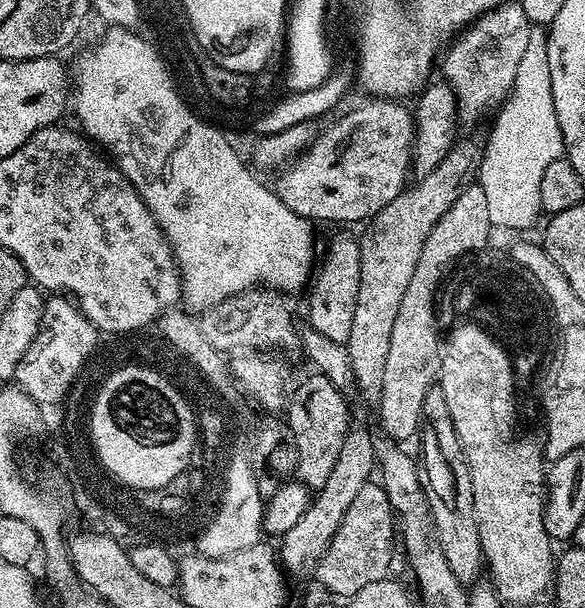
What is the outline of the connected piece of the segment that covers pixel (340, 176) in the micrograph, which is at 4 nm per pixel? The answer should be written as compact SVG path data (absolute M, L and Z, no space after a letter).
M384 97L366 100L362 107L347 112L338 123L331 124L322 135L320 132L304 152L280 172L282 175L275 183L279 201L299 218L318 224L364 224L387 209L410 182L412 110L405 108L404 102Z

